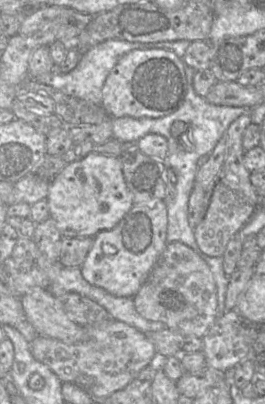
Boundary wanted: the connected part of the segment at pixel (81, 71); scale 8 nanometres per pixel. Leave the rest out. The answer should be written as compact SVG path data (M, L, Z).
M105 40L90 48L87 52L83 53L77 66L70 72L63 74L43 74L34 80L42 84L49 85L67 95L101 104L102 88L106 78L122 56L136 49L164 49L172 51L177 56L182 58L190 43L191 41L188 40L161 41L153 43L128 42L124 40Z

